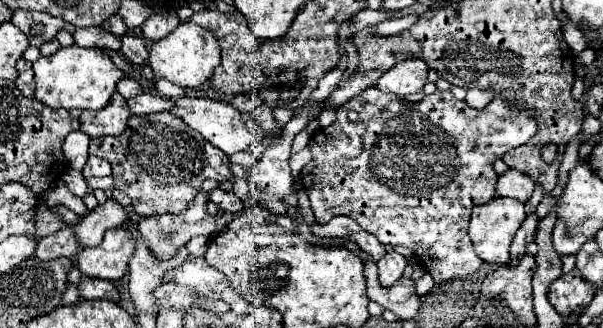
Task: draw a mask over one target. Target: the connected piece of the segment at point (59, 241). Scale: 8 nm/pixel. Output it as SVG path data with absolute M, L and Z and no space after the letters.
M65 227L49 237L43 237L39 239L39 245L35 249L35 257L37 259L43 259L43 261L49 261L49 259L59 259L59 257L75 257L79 245L77 245L77 239L73 235L73 227Z

